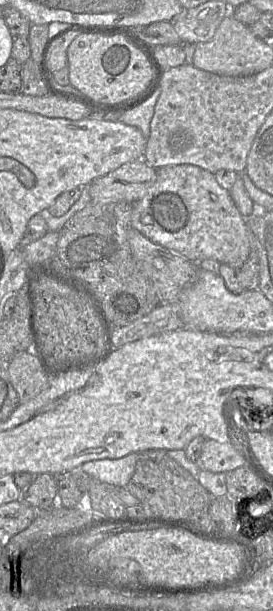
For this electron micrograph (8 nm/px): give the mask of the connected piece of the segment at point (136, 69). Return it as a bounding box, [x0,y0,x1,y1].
[66,34,152,104]

